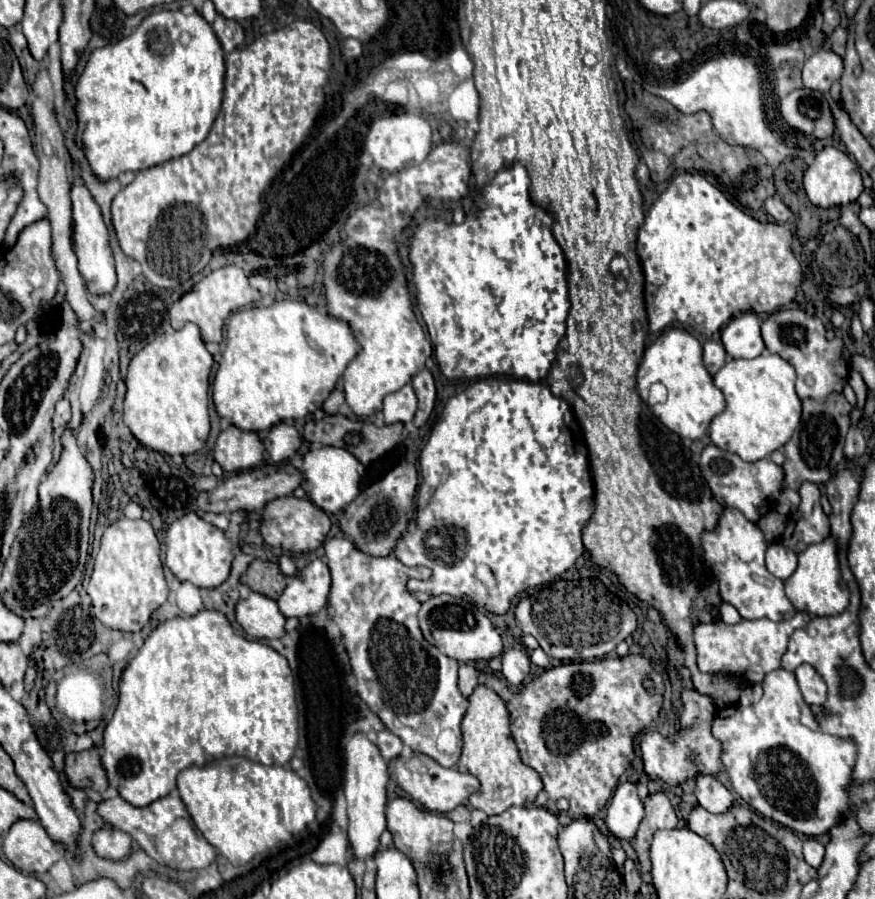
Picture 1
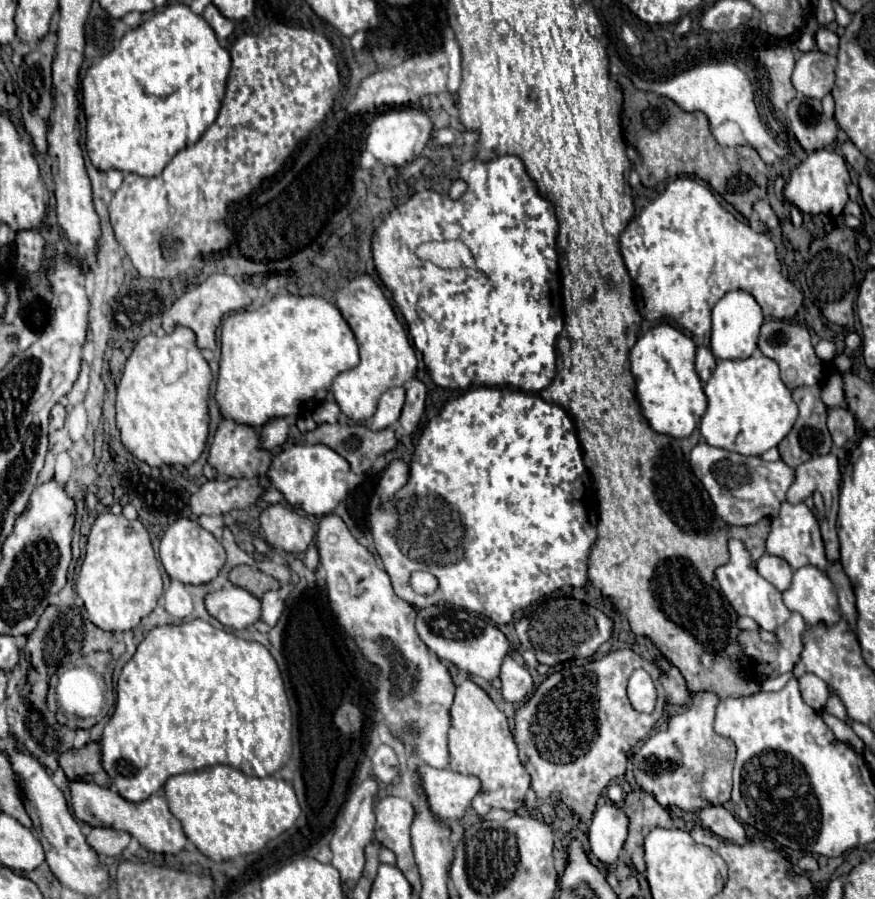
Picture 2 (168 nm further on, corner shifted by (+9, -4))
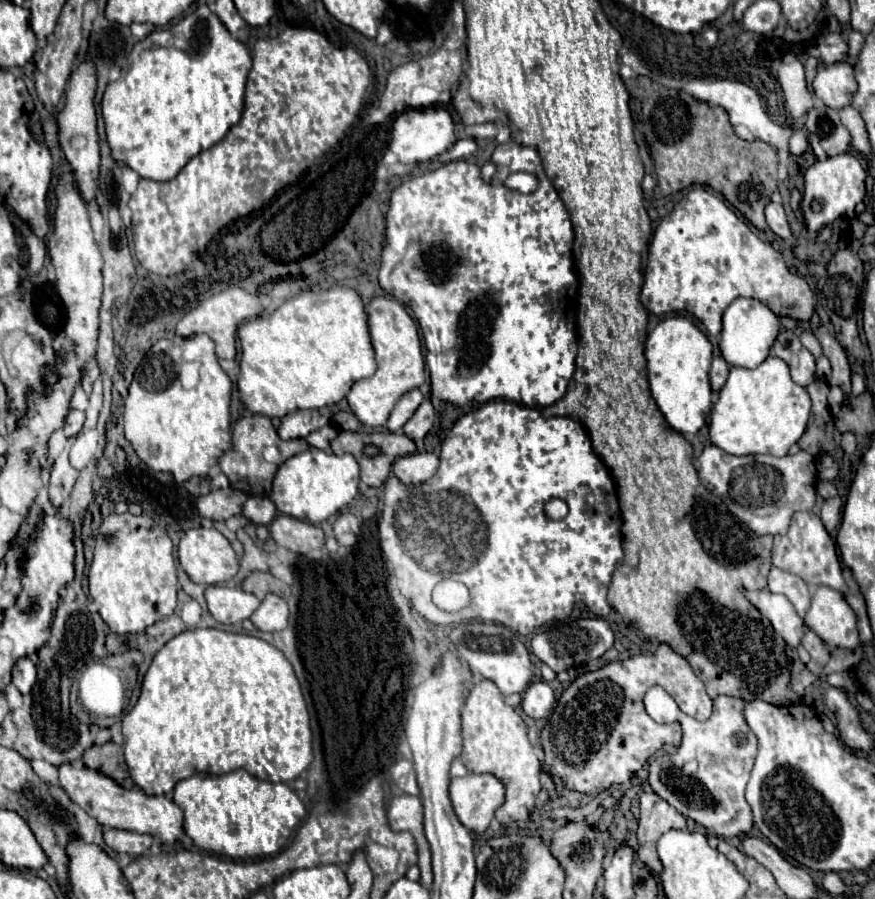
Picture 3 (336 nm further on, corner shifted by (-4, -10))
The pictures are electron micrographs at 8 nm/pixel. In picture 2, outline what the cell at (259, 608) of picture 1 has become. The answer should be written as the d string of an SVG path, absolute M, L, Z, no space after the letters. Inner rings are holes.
M236 585L210 591L204 603L214 619L232 629L246 629L260 619L260 601Z

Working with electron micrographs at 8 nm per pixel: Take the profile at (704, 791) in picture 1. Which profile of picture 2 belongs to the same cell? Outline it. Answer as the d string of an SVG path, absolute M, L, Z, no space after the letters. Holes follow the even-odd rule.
M722 805L716 807L706 807L700 811L702 825L708 827L712 833L720 835L722 839L732 841L734 845L746 845L752 839L746 835L746 829L740 825L740 821Z

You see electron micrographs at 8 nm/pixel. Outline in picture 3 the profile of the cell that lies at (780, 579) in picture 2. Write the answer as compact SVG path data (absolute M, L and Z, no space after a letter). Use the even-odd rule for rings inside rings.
M771 567L769 591L783 593L785 597L789 597L789 601L795 605L795 609L801 617L809 609L809 587L807 587L807 583L789 571L783 571L779 567Z

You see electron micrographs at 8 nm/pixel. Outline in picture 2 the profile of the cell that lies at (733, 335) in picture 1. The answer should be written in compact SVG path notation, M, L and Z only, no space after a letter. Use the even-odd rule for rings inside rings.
M746 291L726 293L712 309L712 337L710 349L718 359L748 359L758 347L760 327L764 323L762 309L756 299Z

